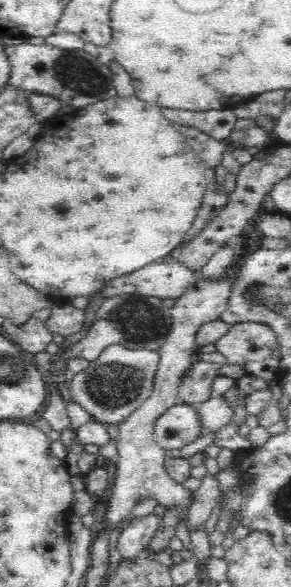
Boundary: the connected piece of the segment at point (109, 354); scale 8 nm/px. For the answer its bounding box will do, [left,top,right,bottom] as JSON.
[71,347,160,425]

